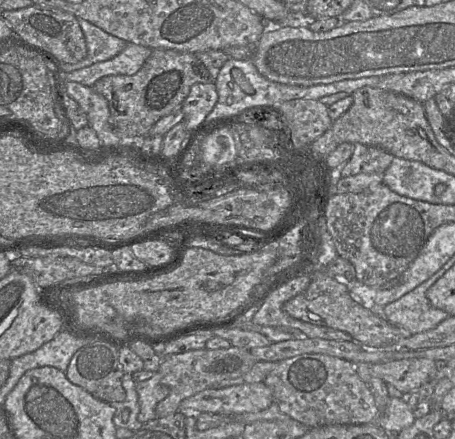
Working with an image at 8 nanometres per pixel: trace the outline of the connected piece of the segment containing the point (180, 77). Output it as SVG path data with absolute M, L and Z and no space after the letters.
M153 49L136 74L105 76L92 88L107 100L114 132L126 142L139 141L158 120L182 106L194 84L215 83L219 69L208 68L194 53Z

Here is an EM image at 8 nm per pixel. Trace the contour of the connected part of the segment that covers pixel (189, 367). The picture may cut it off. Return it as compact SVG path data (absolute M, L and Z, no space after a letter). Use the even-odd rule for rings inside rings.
M230 346L210 350L207 348L190 350L184 353L163 356L159 367L161 384L170 388L169 395L156 406L156 417L162 418L175 414L180 403L205 389L224 388L245 383L243 376L250 371L256 359L248 349Z

